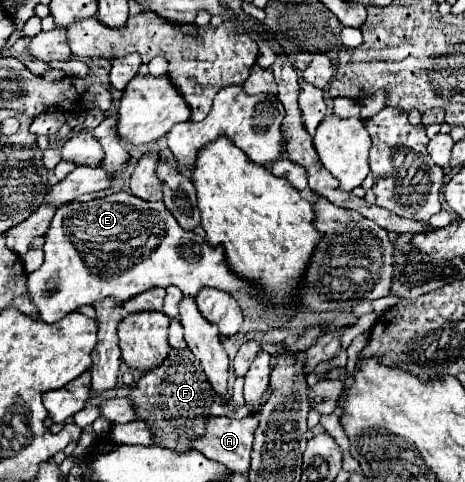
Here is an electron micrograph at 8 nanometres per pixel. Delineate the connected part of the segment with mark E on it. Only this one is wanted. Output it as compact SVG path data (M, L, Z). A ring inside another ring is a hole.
M117 192L107 198L97 198L85 204L69 202L61 206L51 222L49 234L45 236L43 252L45 262L39 270L27 276L27 286L33 304L39 308L41 320L47 324L55 324L67 314L77 312L79 306L93 306L97 300L113 298L115 304L123 304L141 292L167 286L177 286L185 298L195 298L197 292L205 286L219 288L225 292L243 292L253 298L261 298L251 284L237 278L229 270L221 246L211 248L201 234L181 230L181 226L177 224L173 214L163 206L163 202L147 202L127 192Z

